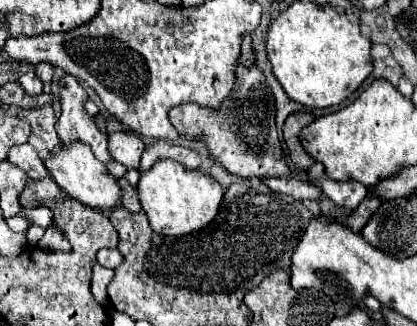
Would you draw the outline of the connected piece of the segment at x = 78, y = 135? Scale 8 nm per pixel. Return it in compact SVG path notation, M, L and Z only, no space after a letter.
M63 75L59 79L61 93L61 117L55 125L61 143L83 141L93 149L93 155L109 163L111 155L107 151L107 135L101 133L95 125L95 119L85 111L85 101L89 99L81 83L73 75Z

